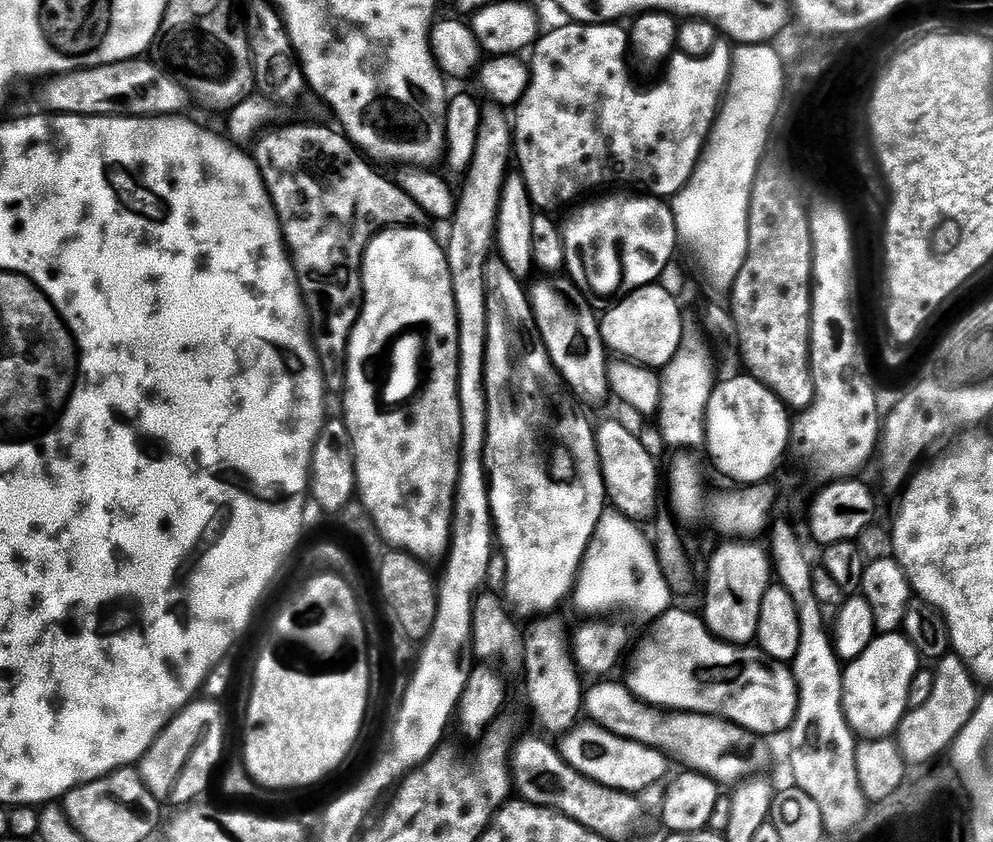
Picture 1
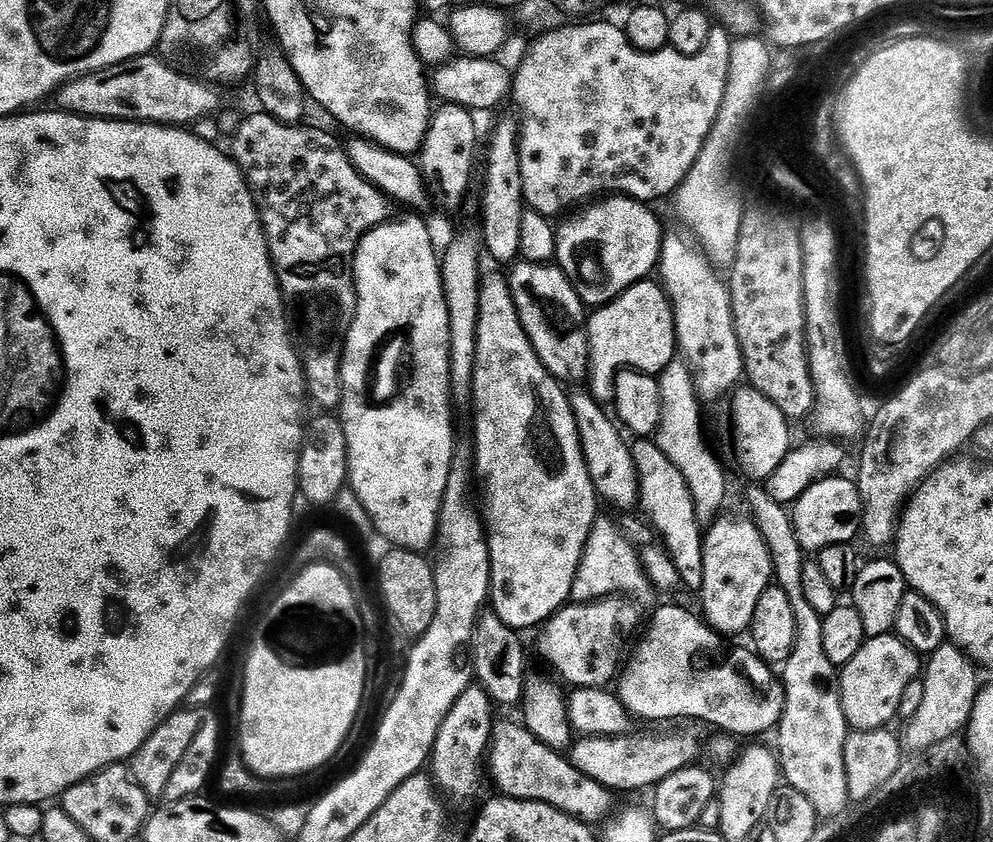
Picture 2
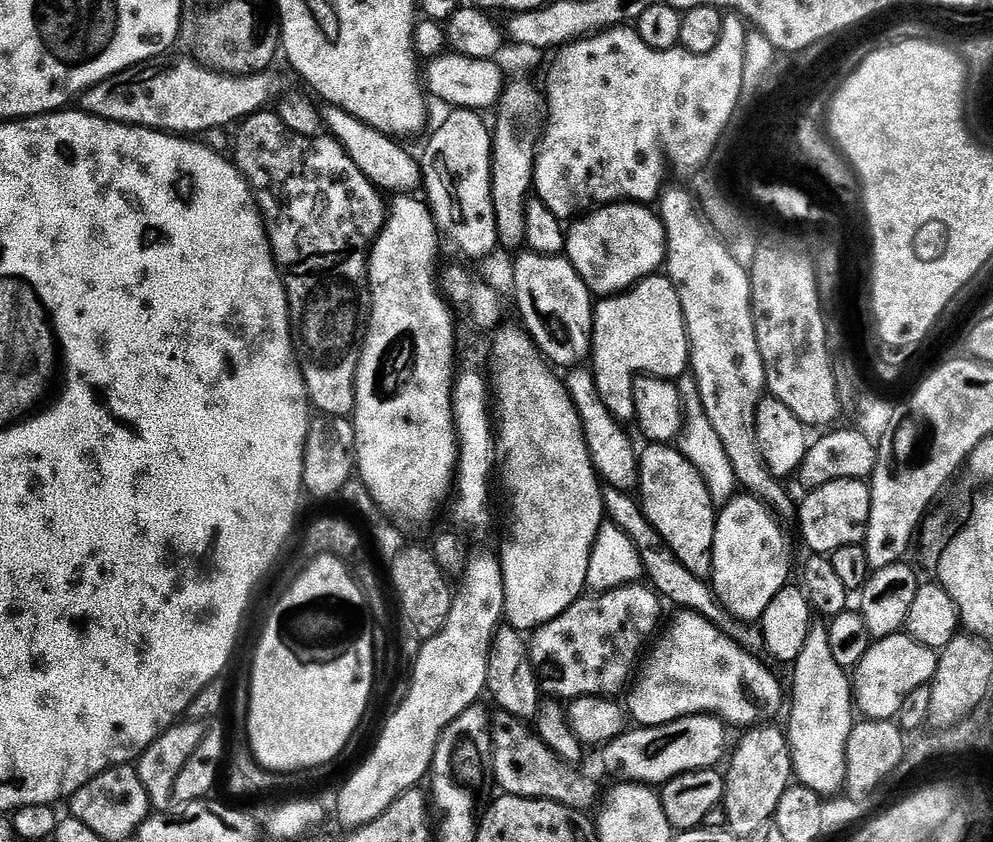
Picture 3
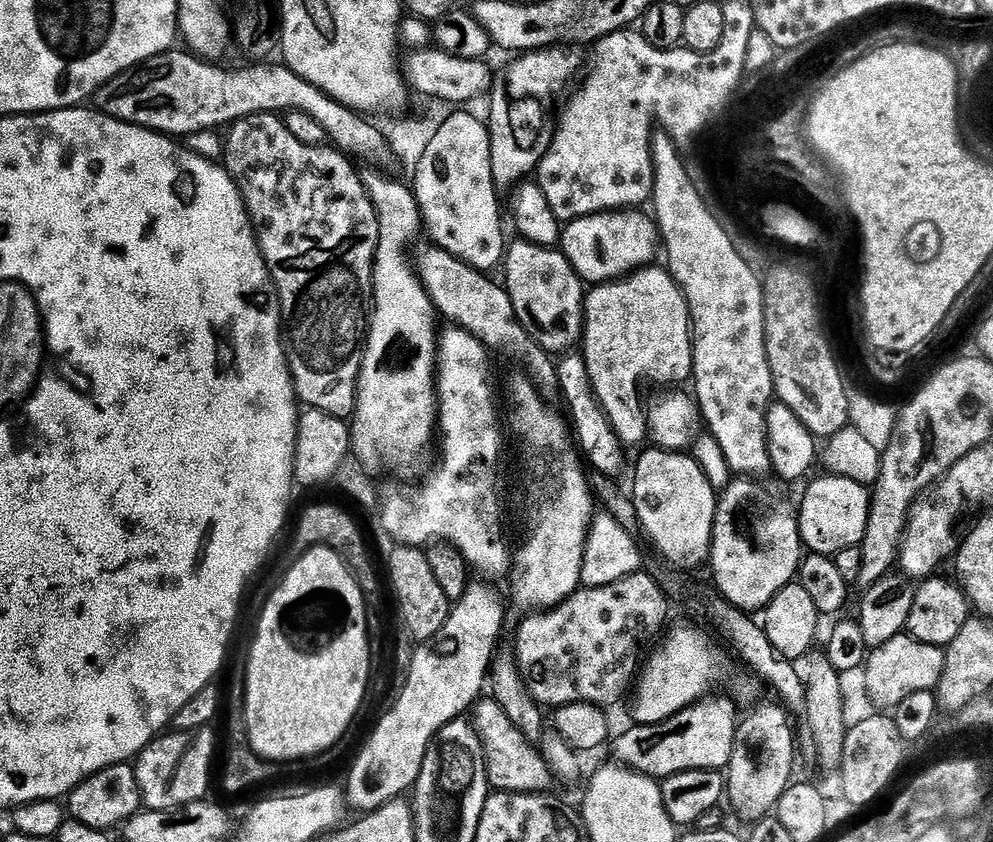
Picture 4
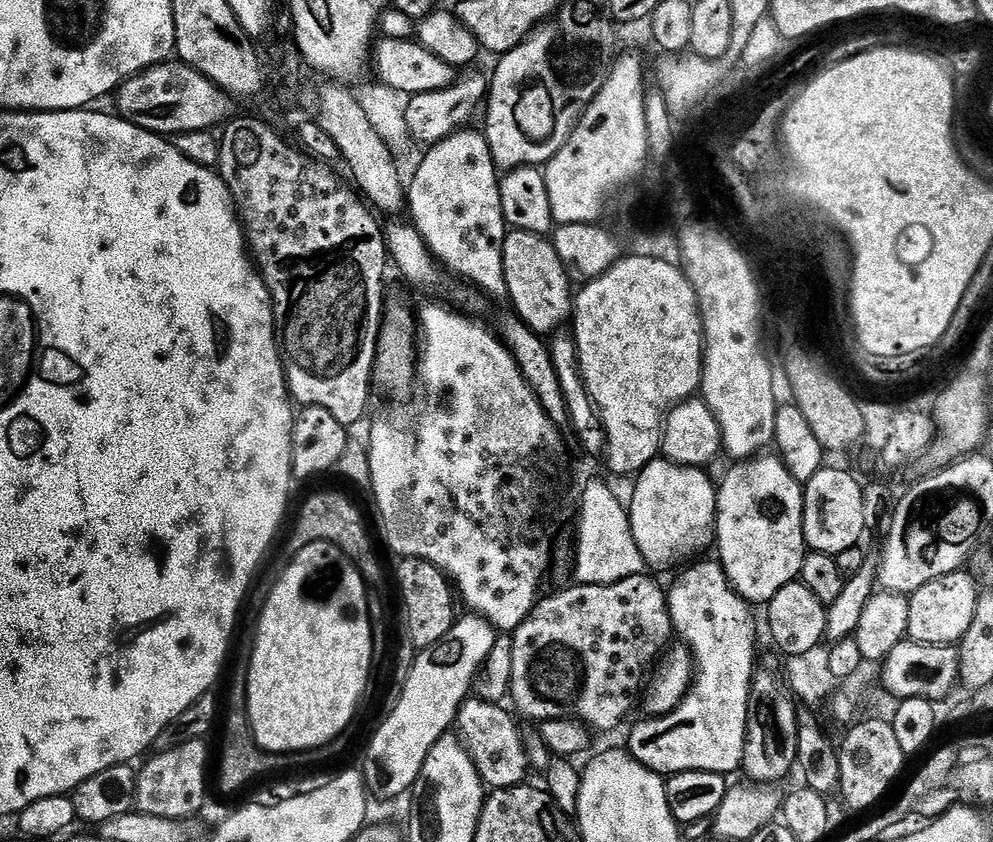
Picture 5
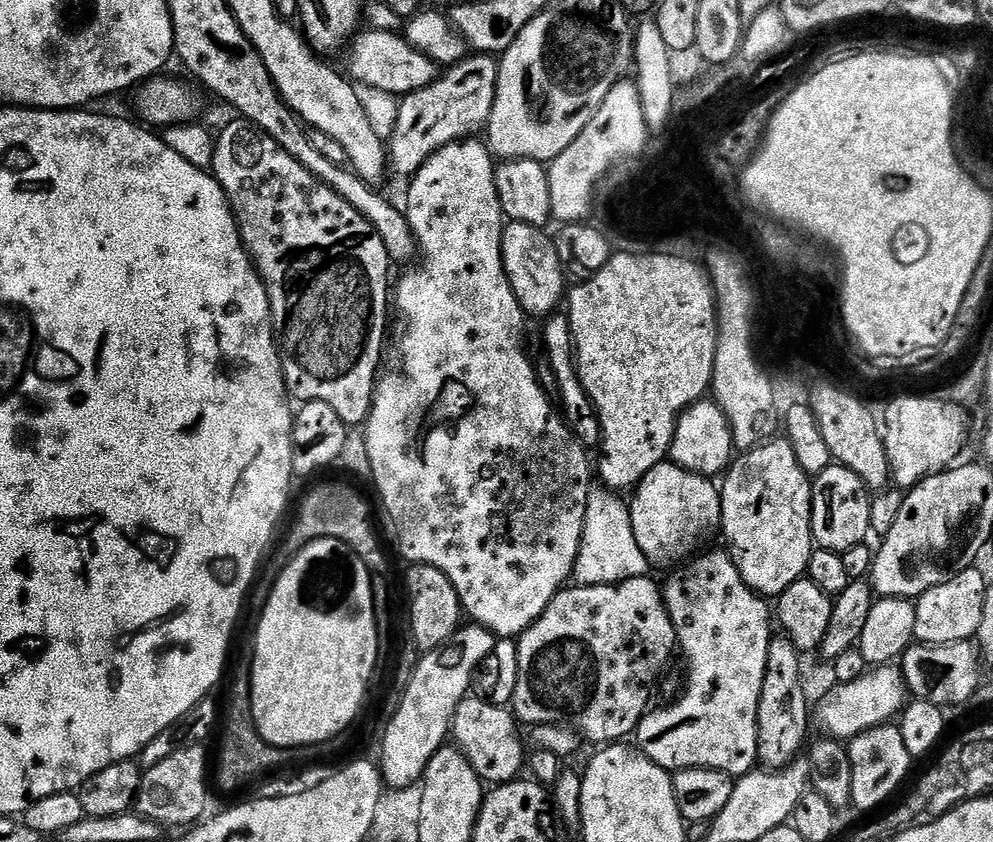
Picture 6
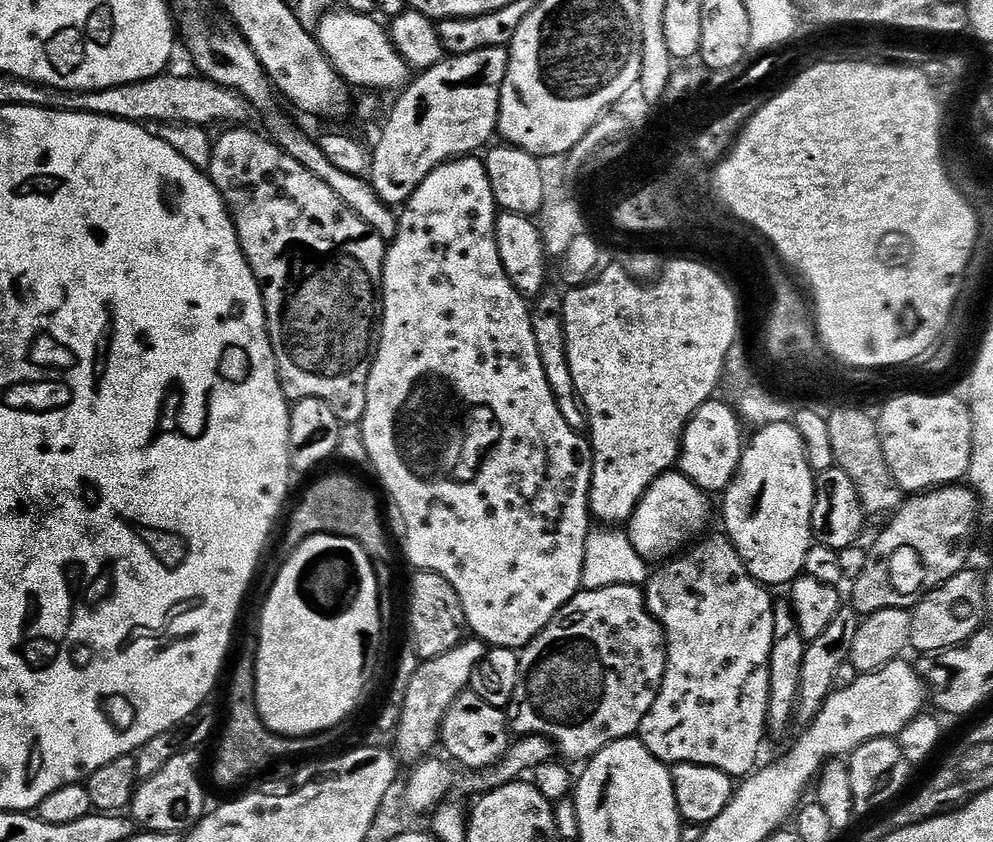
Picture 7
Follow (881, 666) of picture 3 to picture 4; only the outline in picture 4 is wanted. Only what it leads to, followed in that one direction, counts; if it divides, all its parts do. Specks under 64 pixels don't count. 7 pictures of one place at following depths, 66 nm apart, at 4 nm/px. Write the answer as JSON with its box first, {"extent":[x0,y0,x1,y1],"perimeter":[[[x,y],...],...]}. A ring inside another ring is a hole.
{"extent":[862,634,944,710],"perimeter":[[[907,634],[890,638],[890,642],[882,647],[869,651],[862,669],[869,698],[880,707],[877,709],[895,710],[902,698],[910,698],[910,694],[933,691],[942,678],[944,654],[944,648],[923,644]]]}

